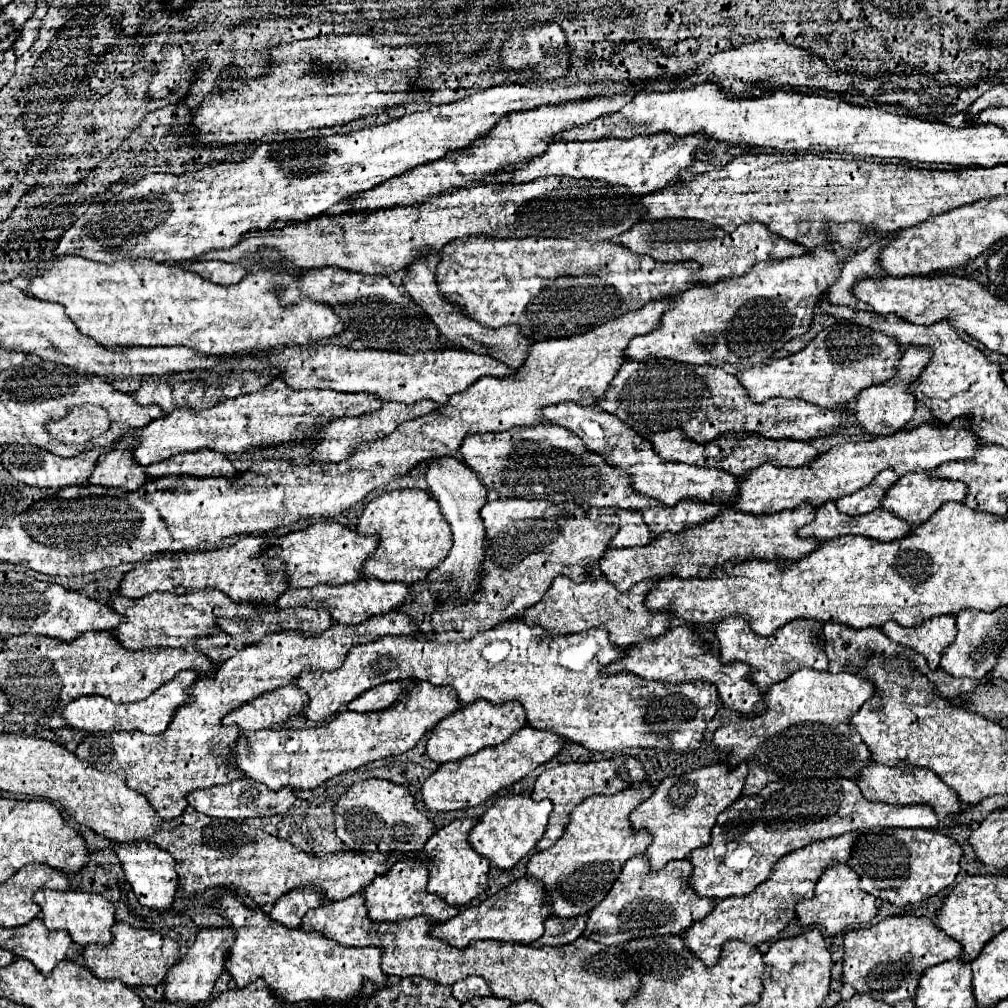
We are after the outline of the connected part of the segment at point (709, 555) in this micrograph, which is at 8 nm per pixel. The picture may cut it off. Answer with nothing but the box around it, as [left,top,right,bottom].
[600,503,816,591]

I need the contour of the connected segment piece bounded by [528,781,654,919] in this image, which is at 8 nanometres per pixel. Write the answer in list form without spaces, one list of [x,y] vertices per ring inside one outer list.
[[[642,781],[616,795],[594,795],[584,799],[570,813],[570,823],[562,839],[550,849],[538,851],[528,861],[528,877],[546,883],[552,895],[552,911],[556,917],[576,917],[594,909],[612,889],[624,863],[648,849],[652,837],[648,831],[634,831],[630,813],[654,793],[648,781]]]

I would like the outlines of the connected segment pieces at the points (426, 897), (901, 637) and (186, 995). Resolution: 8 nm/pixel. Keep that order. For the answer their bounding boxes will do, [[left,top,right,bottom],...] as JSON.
[[364,857,458,923],[882,615,956,669],[164,927,234,1005]]

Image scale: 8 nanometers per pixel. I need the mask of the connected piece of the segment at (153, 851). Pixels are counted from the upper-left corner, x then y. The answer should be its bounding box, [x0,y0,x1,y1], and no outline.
[112,841,178,911]

